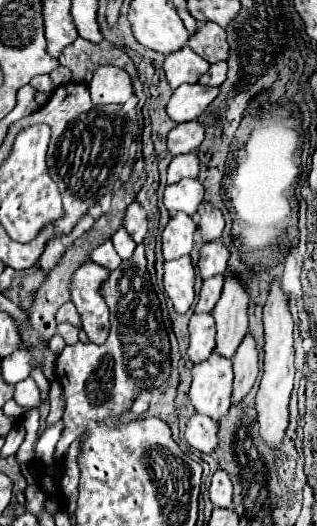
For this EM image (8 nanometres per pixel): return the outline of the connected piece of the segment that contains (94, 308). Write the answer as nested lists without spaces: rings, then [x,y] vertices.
[[[87,262],[75,272],[71,282],[71,300],[77,306],[83,330],[95,344],[103,344],[109,336],[109,308],[101,296],[101,286],[107,276],[107,268]]]

